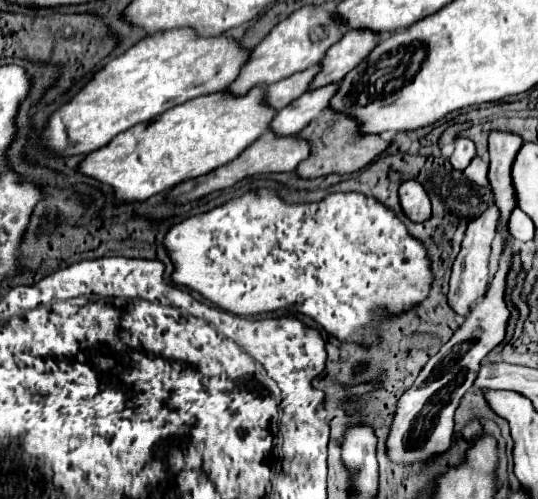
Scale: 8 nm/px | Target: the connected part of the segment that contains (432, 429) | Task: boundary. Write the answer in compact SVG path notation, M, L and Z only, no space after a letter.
M505 238L503 250L499 254L499 266L489 284L487 294L471 308L471 312L465 316L463 324L453 334L453 338L439 350L439 354L435 354L427 362L427 366L417 376L415 386L411 386L411 390L407 390L407 394L403 394L403 398L399 400L399 408L395 410L395 420L391 424L391 434L387 438L391 460L395 462L425 460L429 456L445 452L451 446L453 414L459 406L459 400L473 386L481 368L481 360L505 338L505 328L511 316L505 304L505 284L507 274L511 270L511 262L513 248Z

